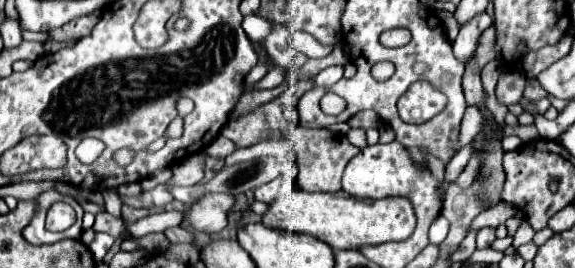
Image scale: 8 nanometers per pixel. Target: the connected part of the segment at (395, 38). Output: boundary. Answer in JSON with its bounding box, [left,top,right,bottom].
[381,30,411,48]

